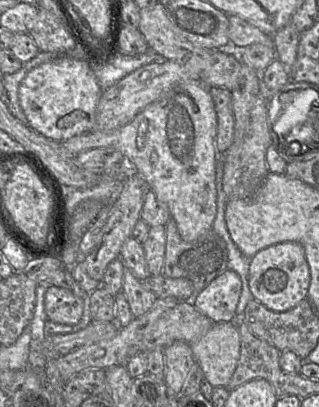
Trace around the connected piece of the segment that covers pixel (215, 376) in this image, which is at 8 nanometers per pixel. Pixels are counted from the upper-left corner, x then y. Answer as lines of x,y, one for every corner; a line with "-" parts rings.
217,322
197,341
191,342
196,364
213,387
226,387
240,357
240,335
233,322

